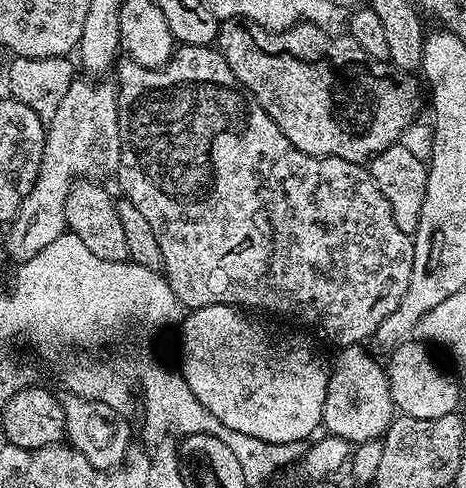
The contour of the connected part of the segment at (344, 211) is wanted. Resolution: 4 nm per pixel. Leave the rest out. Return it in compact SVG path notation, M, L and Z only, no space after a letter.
M178 46L174 50L173 58L168 63L154 68L144 67L143 65L139 65L135 60L125 57L116 64L116 71L117 76L115 76L115 82L117 85L119 137L121 138L121 163L117 167L115 178L121 182L120 194L124 198L130 199L135 205L135 209L139 209L139 213L143 213L147 225L151 225L151 230L155 233L155 241L159 243L159 253L162 254L165 280L171 285L175 297L179 297L182 308L192 309L194 307L206 307L207 305L227 305L228 307L236 307L238 309L254 307L257 311L270 311L273 315L286 315L287 318L298 319L299 322L306 323L309 327L318 327L331 342L337 343L336 345L364 344L366 342L364 339L368 340L372 337L379 329L379 325L383 325L383 321L387 321L387 317L391 317L391 313L397 311L397 306L403 301L403 293L407 293L407 285L411 285L415 249L413 248L413 240L410 232L401 231L399 225L395 225L395 217L393 216L391 205L387 201L387 197L383 197L379 185L375 185L368 166L360 163L352 163L351 161L343 161L342 159L320 159L319 157L308 155L299 149L295 149L295 145L291 145L291 141L287 141L287 137L283 137L283 129L279 129L279 125L275 125L275 121L271 121L271 117L257 104L257 100L250 97L238 86L235 73L231 73L231 65L227 65L227 61L222 57L221 52L217 50L216 46Z

